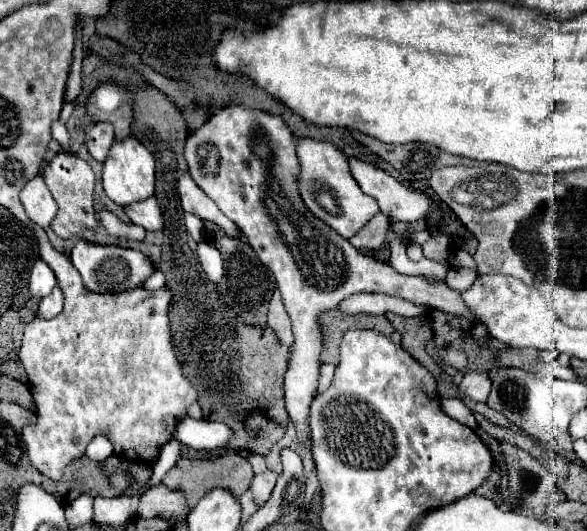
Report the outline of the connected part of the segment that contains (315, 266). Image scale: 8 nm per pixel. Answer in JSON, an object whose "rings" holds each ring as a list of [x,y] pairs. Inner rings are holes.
{"rings":[[[228,103],[226,107],[216,109],[202,127],[188,135],[184,155],[196,185],[240,227],[260,261],[276,277],[294,335],[292,357],[284,375],[286,411],[296,427],[298,443],[304,449],[310,447],[308,413],[312,399],[316,397],[322,365],[320,353],[324,347],[324,333],[318,321],[322,313],[332,311],[344,297],[354,293],[384,293],[446,313],[466,315],[474,321],[474,315],[462,303],[460,293],[444,283],[432,285],[422,277],[400,275],[386,263],[362,255],[348,239],[340,237],[304,207],[294,183],[298,175],[294,135],[278,115],[248,109],[240,103]],[[256,135],[262,135],[264,143],[260,157],[252,153]]]}

